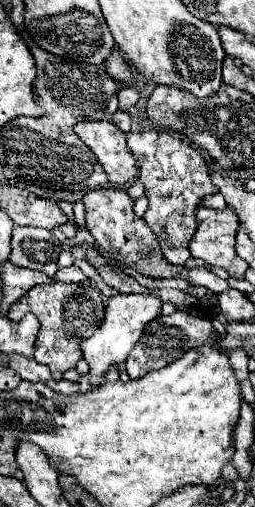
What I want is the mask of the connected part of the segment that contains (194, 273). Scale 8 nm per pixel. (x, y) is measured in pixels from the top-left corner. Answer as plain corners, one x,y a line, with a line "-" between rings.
95,189
83,195
83,205
85,205
85,221
87,221
87,229
91,231
91,235
95,237
97,245
107,251
117,263
121,265
129,265
133,269
137,269
139,273
143,273
145,277
185,277
195,285
203,285
213,293
223,293
229,289
229,283
225,279
219,279
217,275
213,275
207,267
199,267
199,269
187,269
187,267
177,267
177,265
169,265
163,261
159,249
157,249
157,239
153,237
153,231
145,225
143,219
133,215
133,201
127,195
125,189

